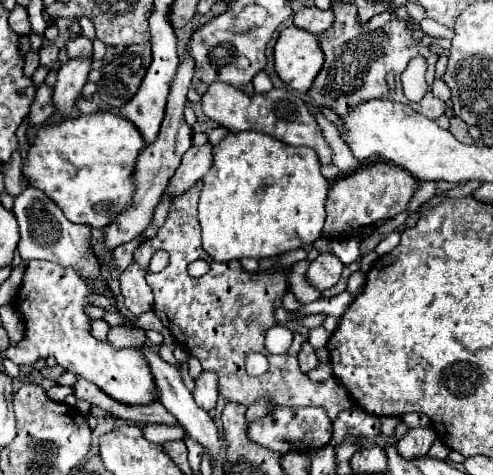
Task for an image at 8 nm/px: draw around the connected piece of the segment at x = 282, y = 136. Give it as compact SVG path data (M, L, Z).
M216 81L206 89L206 93L202 93L202 111L208 119L220 123L230 133L260 131L260 133L272 135L288 145L312 147L324 165L330 163L332 151L330 151L328 143L324 141L314 115L310 113L308 105L298 95L294 95L290 89L270 89L268 93L248 95L230 83Z

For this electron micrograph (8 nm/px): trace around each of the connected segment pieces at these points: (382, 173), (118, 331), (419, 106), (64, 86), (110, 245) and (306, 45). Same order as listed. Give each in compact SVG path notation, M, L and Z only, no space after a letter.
M368 163L348 175L338 177L330 183L328 201L326 201L326 225L322 237L338 239L350 235L350 231L372 225L382 219L396 217L406 211L408 203L412 201L414 193L418 191L420 183L414 179L406 169L392 165L392 163Z
M110 327L108 331L108 341L110 345L114 345L116 349L122 347L136 347L136 345L144 345L146 343L146 335L142 329L126 329L126 327Z
M428 89L428 93L424 95L422 101L412 103L412 109L418 111L420 115L434 115L434 119L438 119L438 117L444 113L446 105L444 105L444 101L438 101L438 99L432 95L432 89Z
M76 57L58 71L58 81L54 85L54 103L58 113L72 113L74 101L86 85L88 73L92 71L92 61L92 57Z
M184 51L182 55L182 61L176 69L176 75L174 75L174 81L170 85L170 95L168 95L168 105L166 105L166 115L164 115L164 121L162 121L162 127L160 127L160 133L158 133L158 139L144 147L142 153L138 155L138 161L136 161L136 169L134 169L134 205L130 205L130 209L126 209L126 213L120 213L118 217L114 217L114 221L110 225L106 225L106 231L104 231L104 243L106 243L106 249L116 249L118 245L122 243L128 243L132 239L136 239L148 225L150 225L150 217L170 181L170 177L174 175L174 171L178 169L180 161L182 161L182 155L190 149L190 125L184 121L184 105L186 105L186 93L188 93L188 87L190 87L190 81L194 77L194 59L190 57L188 51Z
M294 25L286 27L276 41L274 63L276 73L284 83L296 91L306 93L324 63L318 37Z

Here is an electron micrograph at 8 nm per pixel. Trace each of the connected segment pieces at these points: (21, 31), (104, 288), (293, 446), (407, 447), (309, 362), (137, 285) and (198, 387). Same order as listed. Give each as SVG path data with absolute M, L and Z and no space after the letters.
M16 5L14 11L10 13L10 27L12 31L16 31L18 35L28 35L32 29L30 29L30 21L28 21L28 13L26 13L26 7L22 5Z
M26 187L22 191L22 195L18 195L14 199L14 215L20 225L18 251L24 261L46 259L46 261L54 261L64 267L74 265L74 269L78 269L78 275L84 277L84 281L92 285L94 293L116 299L114 293L110 291L110 287L104 281L98 281L98 271L96 271L98 261L96 261L92 247L90 247L90 227L70 223L64 217L64 213L58 209L58 205L54 205L42 191L38 191L34 187Z
M286 407L286 409L274 409L274 413L264 415L262 419L250 421L246 425L246 435L252 443L262 445L276 453L306 453L312 455L312 451L328 445L332 437L332 421L328 413L320 407Z
M414 427L414 429L408 429L408 433L402 439L398 439L396 449L406 459L424 457L436 439L438 435L434 433L432 427Z
M308 341L302 343L302 347L298 351L298 361L300 365L304 365L304 371L314 369L318 365L318 357L316 357L316 353L314 353L314 349L312 349L312 345Z
M130 263L120 275L120 291L124 297L126 309L138 317L152 309L152 289L148 287L142 269L136 263Z
M202 371L194 383L194 401L206 411L214 409L218 401L218 375L214 371Z

